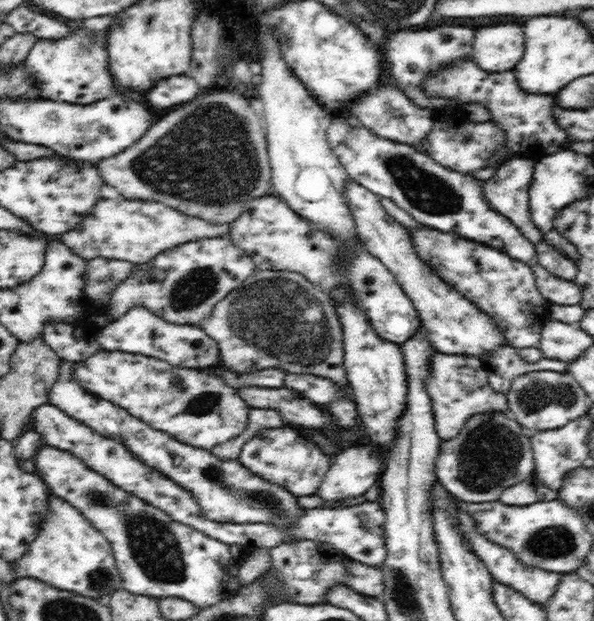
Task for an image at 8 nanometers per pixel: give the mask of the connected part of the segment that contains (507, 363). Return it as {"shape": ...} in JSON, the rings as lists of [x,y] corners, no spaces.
{"shape":[[[502,347],[492,353],[490,359],[481,359],[488,376],[488,384],[494,392],[507,394],[512,385],[512,381],[519,375],[532,371],[556,371],[564,372],[570,363],[563,360],[543,358],[536,364],[528,364],[518,356],[518,351],[514,347]]]}

